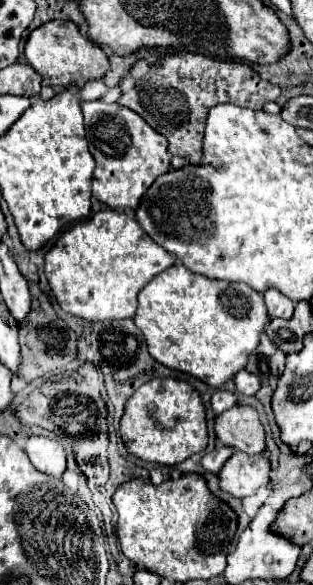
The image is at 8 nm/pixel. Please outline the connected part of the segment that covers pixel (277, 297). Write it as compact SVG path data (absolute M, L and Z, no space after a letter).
M270 288L266 294L266 306L268 306L268 314L270 318L292 318L294 314L294 302L290 298L286 298L280 290Z

